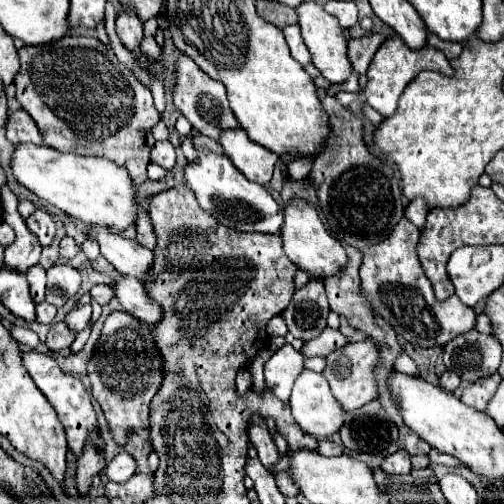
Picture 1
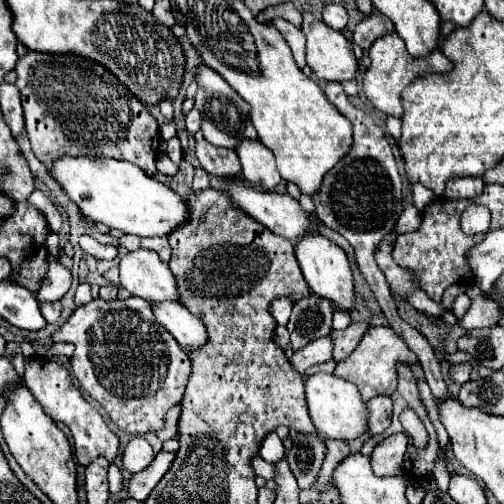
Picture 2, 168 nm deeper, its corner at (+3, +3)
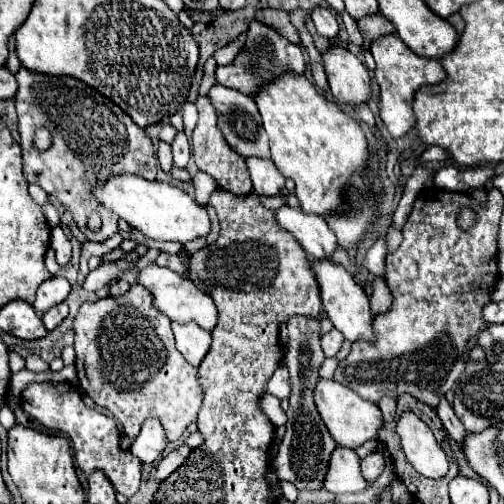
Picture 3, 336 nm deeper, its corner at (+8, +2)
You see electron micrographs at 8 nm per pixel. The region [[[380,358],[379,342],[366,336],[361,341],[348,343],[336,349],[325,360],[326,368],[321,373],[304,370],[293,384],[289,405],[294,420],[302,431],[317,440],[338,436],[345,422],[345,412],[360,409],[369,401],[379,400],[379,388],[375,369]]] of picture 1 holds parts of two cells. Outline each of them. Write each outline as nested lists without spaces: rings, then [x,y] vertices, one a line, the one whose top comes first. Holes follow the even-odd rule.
[[[366,336],[361,341],[348,343],[344,348],[336,349],[325,360],[326,368],[321,372],[326,377],[334,398],[340,402],[345,412],[360,409],[369,401],[379,400],[379,388],[375,369],[380,358],[379,342]]]
[[[306,368],[293,384],[289,405],[294,420],[300,425],[302,431],[313,435],[317,440],[325,438],[334,439],[344,425],[345,410],[341,408],[340,402],[334,398],[328,381],[322,373],[315,373],[315,371]]]

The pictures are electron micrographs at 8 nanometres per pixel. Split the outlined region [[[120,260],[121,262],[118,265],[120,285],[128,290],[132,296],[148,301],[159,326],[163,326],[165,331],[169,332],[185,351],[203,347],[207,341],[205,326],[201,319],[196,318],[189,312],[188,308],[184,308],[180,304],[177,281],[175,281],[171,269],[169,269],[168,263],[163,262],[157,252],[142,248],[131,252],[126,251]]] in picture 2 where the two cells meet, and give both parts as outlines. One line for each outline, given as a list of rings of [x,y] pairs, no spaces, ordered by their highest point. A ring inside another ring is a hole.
[[[139,248],[126,251],[119,262],[119,282],[132,296],[155,304],[164,301],[180,301],[177,281],[168,263],[157,252]]]
[[[148,301],[148,304],[159,326],[163,326],[183,350],[203,347],[207,341],[205,326],[188,308],[184,308],[178,301],[157,304]]]

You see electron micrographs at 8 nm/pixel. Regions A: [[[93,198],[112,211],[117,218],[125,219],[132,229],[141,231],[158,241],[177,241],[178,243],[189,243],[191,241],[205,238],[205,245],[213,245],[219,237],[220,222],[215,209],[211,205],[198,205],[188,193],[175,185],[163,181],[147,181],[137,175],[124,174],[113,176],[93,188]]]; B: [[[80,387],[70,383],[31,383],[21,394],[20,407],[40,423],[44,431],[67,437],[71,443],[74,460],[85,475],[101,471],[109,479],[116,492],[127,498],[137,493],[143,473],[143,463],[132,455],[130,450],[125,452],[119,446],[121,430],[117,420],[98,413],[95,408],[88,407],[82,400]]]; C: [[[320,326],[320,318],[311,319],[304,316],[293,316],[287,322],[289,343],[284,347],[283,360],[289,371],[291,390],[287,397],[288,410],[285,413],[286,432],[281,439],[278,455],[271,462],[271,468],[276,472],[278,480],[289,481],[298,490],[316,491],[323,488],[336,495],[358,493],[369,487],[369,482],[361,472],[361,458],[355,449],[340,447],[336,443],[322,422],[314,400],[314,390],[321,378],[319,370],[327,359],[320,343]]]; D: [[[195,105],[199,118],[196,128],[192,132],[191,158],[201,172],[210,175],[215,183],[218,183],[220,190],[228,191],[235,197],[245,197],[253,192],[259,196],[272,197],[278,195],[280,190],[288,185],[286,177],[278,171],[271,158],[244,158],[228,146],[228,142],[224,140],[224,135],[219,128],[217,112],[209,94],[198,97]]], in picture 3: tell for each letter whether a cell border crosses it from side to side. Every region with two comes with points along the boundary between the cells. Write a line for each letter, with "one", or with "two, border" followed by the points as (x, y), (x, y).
A: two, border (205, 207), (210, 219), (209, 232), (205, 238)
B: one
C: two, border (338, 445), (331, 452), (328, 459), (328, 466), (324, 472), (323, 487)
D: two, border (246, 158), (245, 164), (253, 191)

